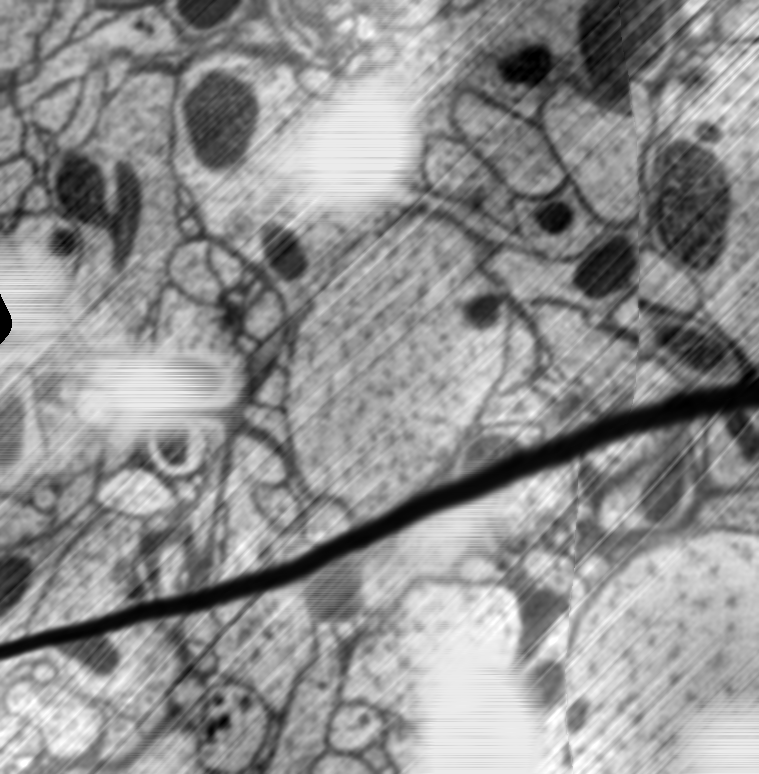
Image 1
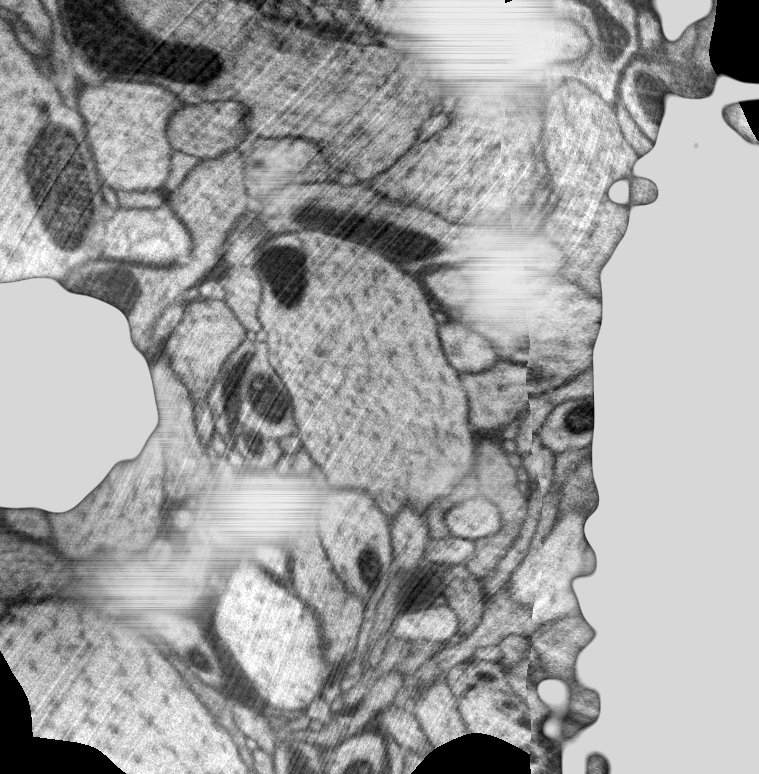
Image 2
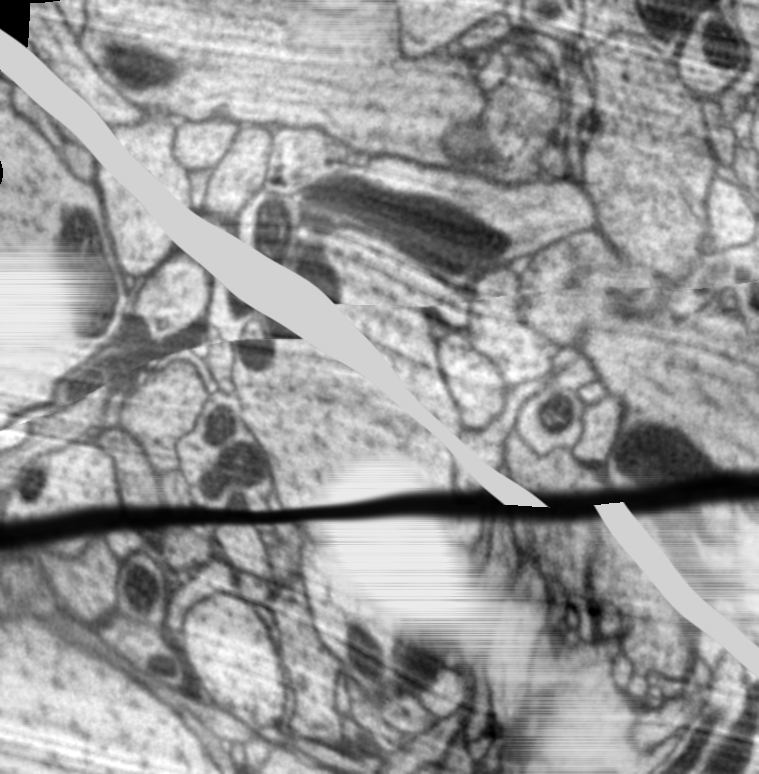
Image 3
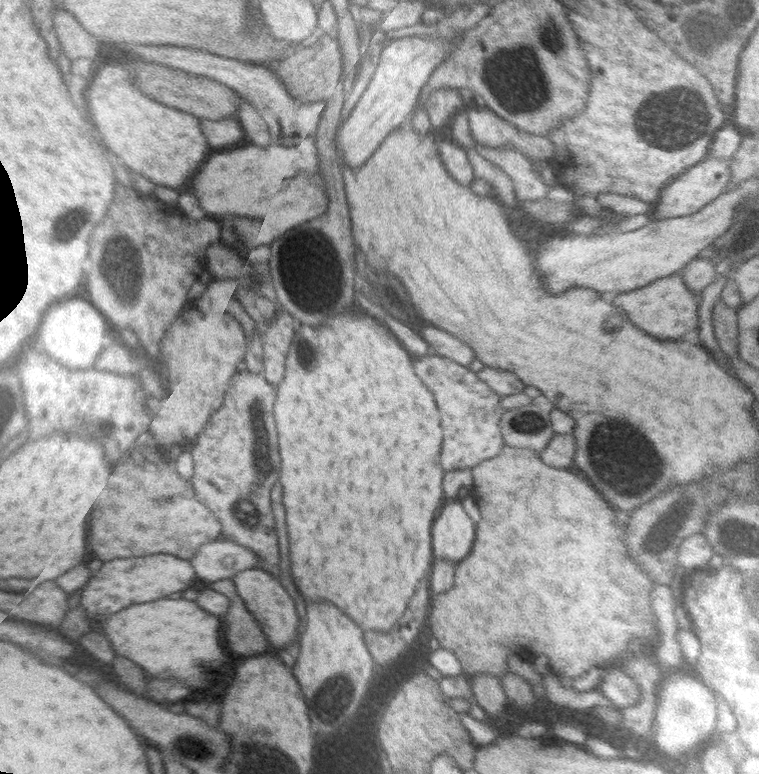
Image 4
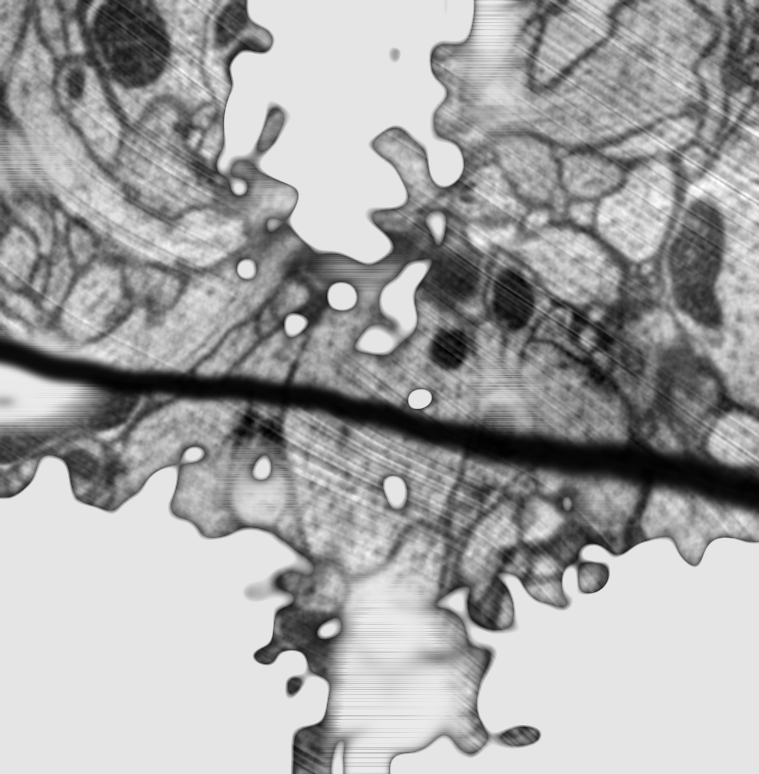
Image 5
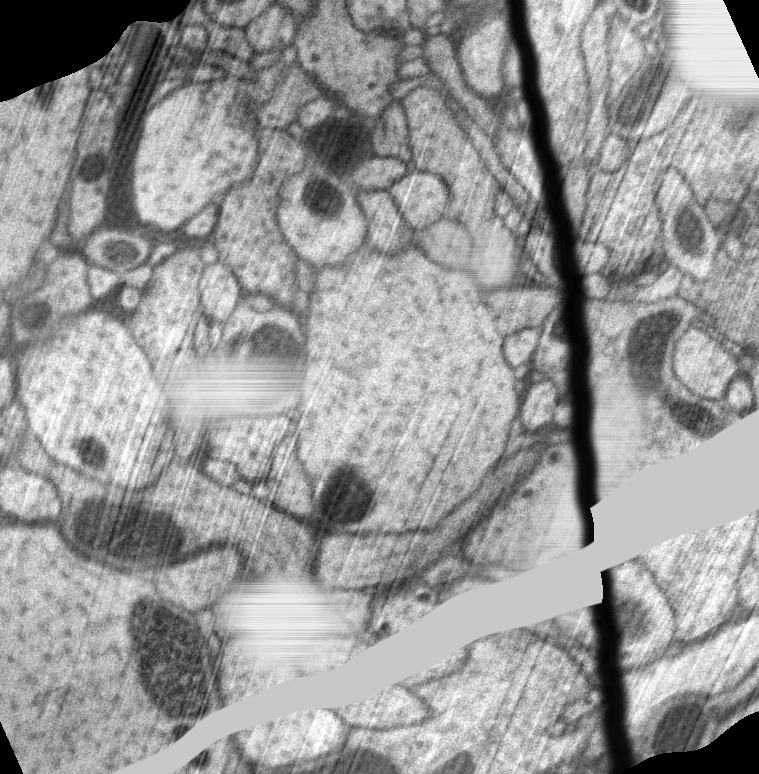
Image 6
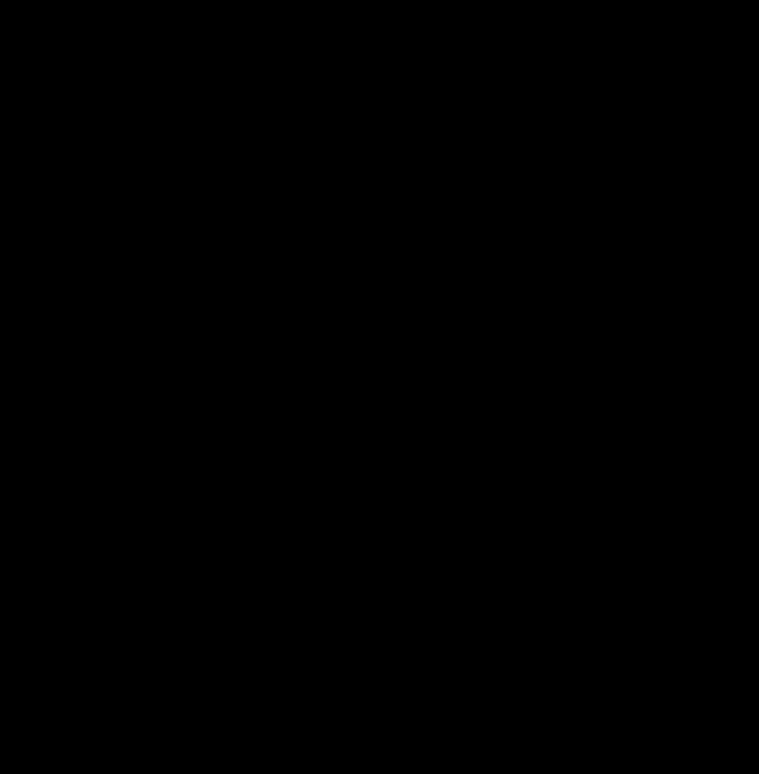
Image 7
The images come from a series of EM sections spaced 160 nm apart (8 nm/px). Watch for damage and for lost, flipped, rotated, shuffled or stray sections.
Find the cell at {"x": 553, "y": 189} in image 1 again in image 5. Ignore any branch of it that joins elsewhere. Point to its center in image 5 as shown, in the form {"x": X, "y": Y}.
{"x": 584, "y": 176}

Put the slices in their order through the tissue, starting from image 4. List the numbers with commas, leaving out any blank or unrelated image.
4, 5, 3, 2, 6, 1

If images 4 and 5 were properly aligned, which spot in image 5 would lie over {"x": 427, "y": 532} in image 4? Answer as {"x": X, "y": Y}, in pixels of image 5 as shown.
{"x": 294, "y": 482}

